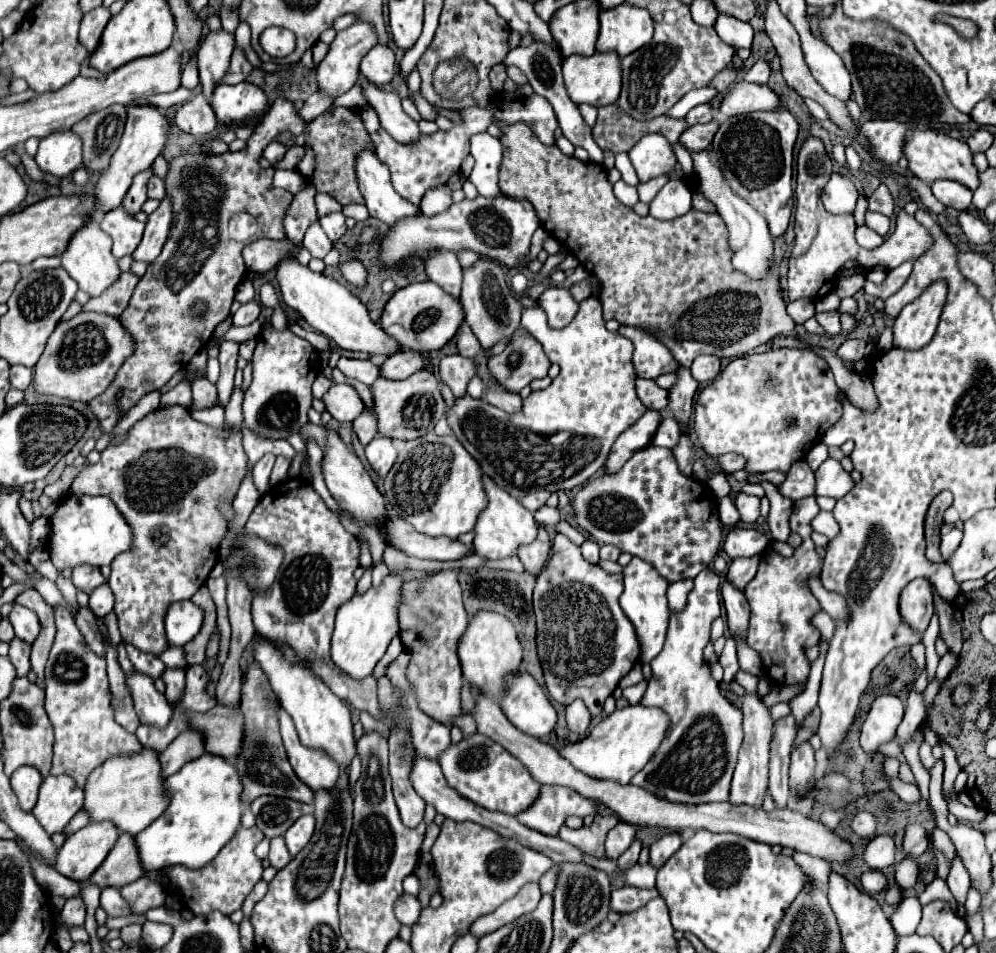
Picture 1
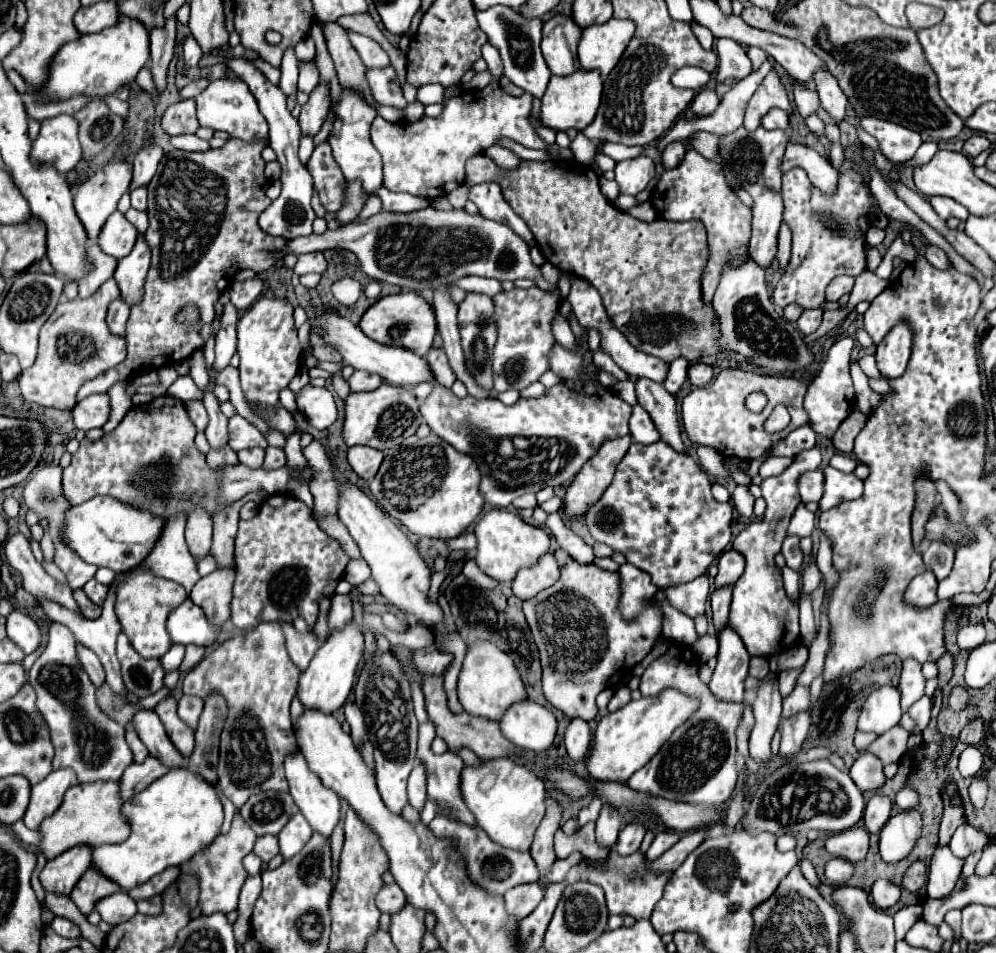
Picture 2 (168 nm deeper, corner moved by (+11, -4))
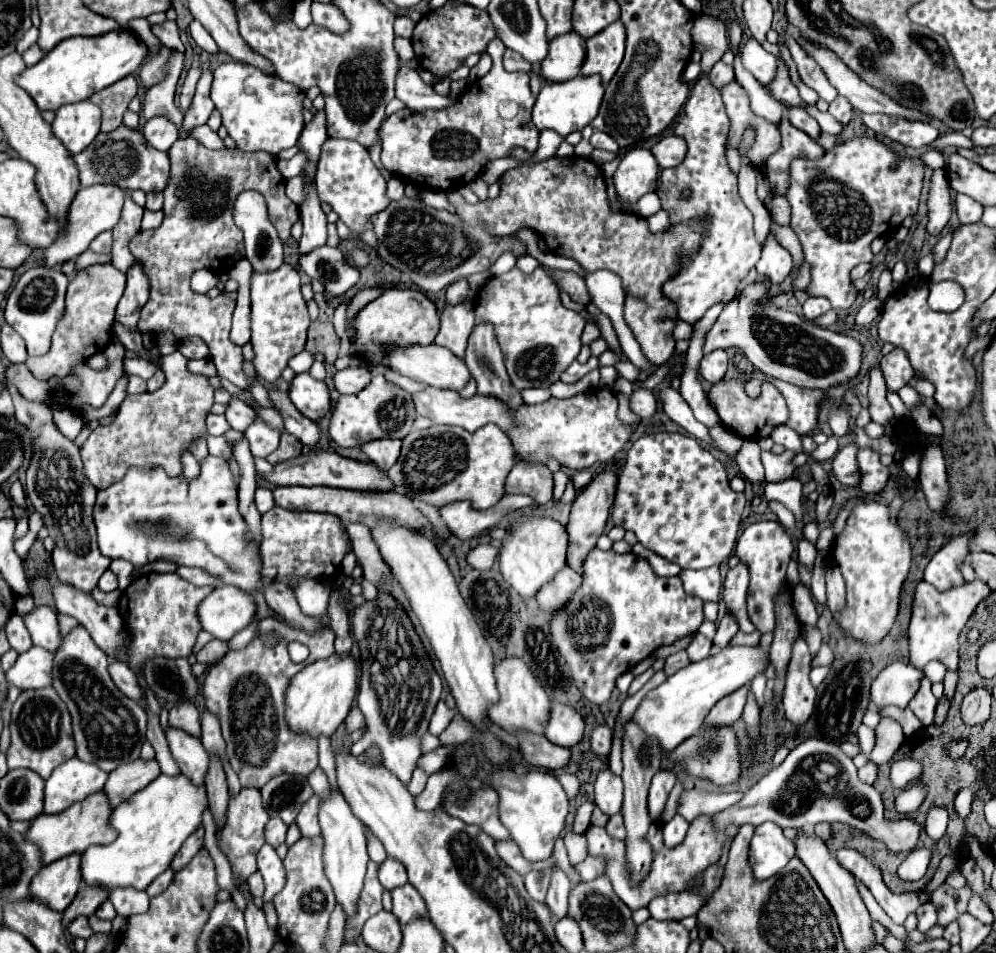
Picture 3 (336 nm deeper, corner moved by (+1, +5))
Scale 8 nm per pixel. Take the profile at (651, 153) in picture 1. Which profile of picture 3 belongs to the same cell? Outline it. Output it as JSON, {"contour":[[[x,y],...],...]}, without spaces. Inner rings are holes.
{"contour":[[[630,149],[624,153],[620,167],[614,173],[616,193],[628,201],[628,205],[634,205],[642,195],[656,189],[658,171],[660,167],[650,149]]]}

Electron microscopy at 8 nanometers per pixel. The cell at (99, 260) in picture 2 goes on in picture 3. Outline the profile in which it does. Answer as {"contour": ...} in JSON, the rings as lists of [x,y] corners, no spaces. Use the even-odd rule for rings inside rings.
{"contour":[[[104,231],[104,233],[100,233],[98,239],[90,243],[90,251],[110,255],[110,251],[112,251],[112,231]]]}

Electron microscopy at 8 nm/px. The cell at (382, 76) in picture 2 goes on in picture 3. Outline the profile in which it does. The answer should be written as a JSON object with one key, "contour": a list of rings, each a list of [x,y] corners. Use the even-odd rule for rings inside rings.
{"contour":[[[400,65],[398,73],[396,73],[396,85],[394,85],[396,97],[410,109],[414,111],[422,111],[422,109],[442,109],[448,107],[450,101],[448,97],[440,97],[438,93],[434,93],[432,87],[428,87],[418,71]]]}

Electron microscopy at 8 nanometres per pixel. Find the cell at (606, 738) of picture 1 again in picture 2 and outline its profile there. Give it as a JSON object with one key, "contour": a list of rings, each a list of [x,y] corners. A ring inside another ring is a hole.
{"contour":[[[666,688],[660,696],[632,700],[624,708],[608,714],[598,722],[590,756],[586,758],[590,776],[604,782],[628,780],[646,762],[652,760],[652,756],[666,744],[672,732],[682,726],[698,710],[698,706],[698,698],[686,696],[684,692],[674,688]]]}

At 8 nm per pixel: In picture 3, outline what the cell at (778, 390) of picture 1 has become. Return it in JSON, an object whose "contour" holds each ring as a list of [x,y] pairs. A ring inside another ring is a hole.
{"contour":[[[722,379],[720,383],[714,383],[708,391],[708,401],[716,409],[722,425],[732,431],[734,435],[740,435],[742,439],[760,441],[770,437],[772,429],[778,425],[784,425],[788,421],[788,407],[782,397],[782,393],[772,383],[762,383],[762,395],[760,399],[748,397],[744,391],[744,379]]]}

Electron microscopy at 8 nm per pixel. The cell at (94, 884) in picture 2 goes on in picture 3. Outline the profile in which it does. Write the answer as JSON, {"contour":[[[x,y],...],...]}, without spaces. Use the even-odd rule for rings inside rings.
{"contour":[[[80,887],[76,899],[70,903],[70,907],[64,911],[62,921],[72,921],[78,915],[92,915],[102,905],[102,901],[108,899],[108,891],[96,891],[96,887]]]}

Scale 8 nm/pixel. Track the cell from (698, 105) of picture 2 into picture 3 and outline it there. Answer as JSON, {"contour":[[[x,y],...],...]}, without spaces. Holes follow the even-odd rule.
{"contour":[[[718,61],[718,63],[712,67],[712,71],[708,73],[708,79],[710,79],[710,83],[712,83],[718,91],[722,91],[722,87],[726,87],[728,83],[734,81],[734,69],[728,67],[728,65],[724,65],[722,61]]]}

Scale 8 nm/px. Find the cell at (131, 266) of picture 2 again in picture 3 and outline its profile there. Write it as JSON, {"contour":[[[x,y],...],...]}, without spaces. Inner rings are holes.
{"contour":[[[134,261],[134,265],[128,269],[126,275],[128,275],[128,283],[116,309],[116,321],[126,325],[128,329],[136,329],[138,315],[144,303],[148,301],[148,275],[144,275],[140,261]]]}

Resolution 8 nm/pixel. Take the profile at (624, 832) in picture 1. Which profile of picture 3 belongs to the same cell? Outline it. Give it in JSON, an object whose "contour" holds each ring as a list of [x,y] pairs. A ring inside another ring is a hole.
{"contour":[[[610,769],[598,773],[598,779],[596,779],[596,783],[594,783],[594,793],[596,793],[594,803],[596,803],[608,817],[620,813],[622,799],[624,799],[624,787],[622,787],[622,779],[616,777],[616,775],[612,775]]]}

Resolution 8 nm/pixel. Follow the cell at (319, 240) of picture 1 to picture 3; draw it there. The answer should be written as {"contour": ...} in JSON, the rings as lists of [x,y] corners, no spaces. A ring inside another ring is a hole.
{"contour":[[[330,245],[318,247],[318,251],[308,251],[308,255],[300,255],[300,267],[308,277],[320,279],[332,295],[344,295],[360,279],[360,271],[348,265],[340,249]]]}

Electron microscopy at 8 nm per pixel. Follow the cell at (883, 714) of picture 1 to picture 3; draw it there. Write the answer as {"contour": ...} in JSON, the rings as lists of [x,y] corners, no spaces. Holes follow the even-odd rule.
{"contour":[[[908,663],[888,665],[872,683],[872,705],[880,707],[908,707],[910,699],[920,687],[924,673]]]}

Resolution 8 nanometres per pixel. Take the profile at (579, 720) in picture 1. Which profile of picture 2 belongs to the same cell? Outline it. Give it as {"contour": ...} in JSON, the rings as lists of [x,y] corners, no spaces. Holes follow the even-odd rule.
{"contour":[[[572,720],[570,726],[566,728],[564,734],[564,744],[568,750],[568,756],[572,760],[584,760],[590,752],[590,744],[592,744],[592,730],[588,726],[588,722],[584,720]]]}

